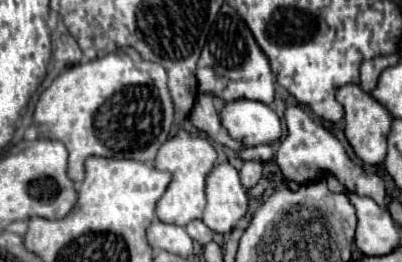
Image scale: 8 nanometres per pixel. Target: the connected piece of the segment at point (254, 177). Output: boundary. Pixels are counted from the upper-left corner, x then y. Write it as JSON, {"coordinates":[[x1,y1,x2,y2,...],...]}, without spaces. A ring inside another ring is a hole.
{"coordinates":[[259,160,245,162,239,174,241,174,243,186,245,186,245,188,253,188,253,186,259,182,259,178,263,176,263,162,259,162]]}

